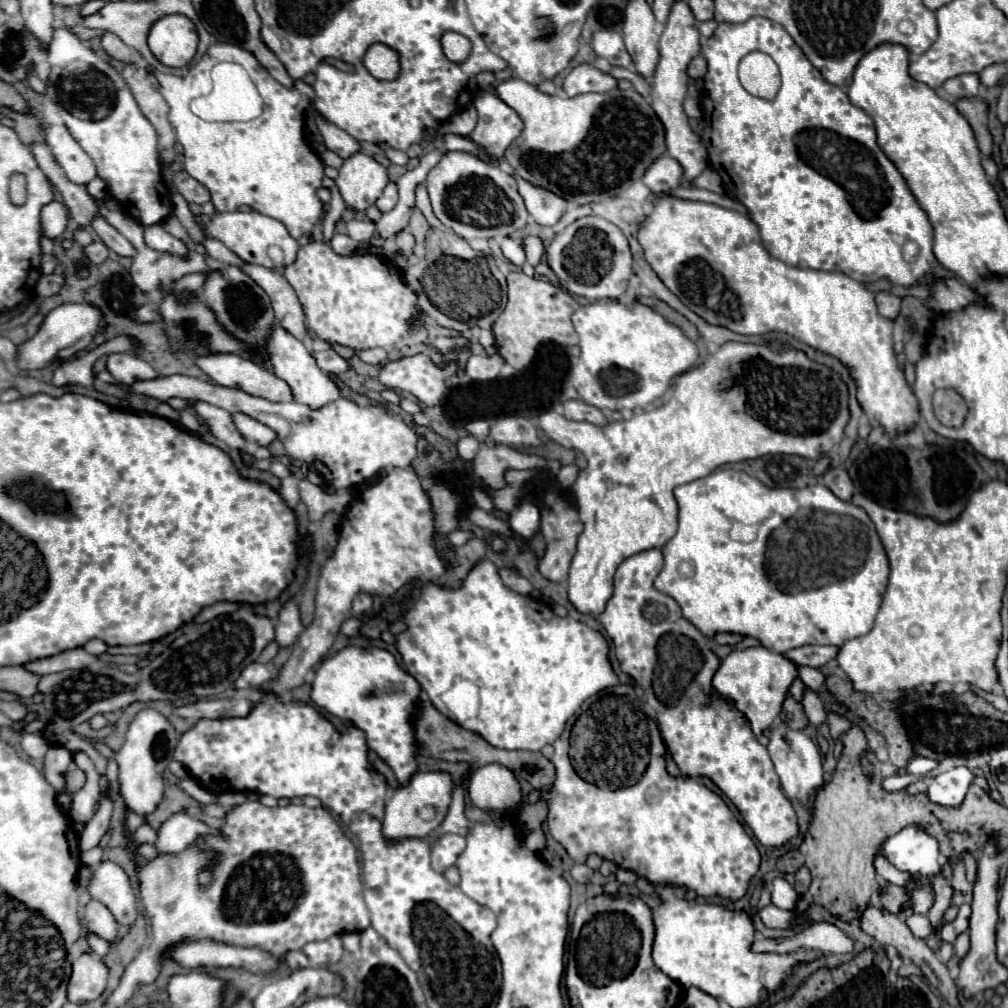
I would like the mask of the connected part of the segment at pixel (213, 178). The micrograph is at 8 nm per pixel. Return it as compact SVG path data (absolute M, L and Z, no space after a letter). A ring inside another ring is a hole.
M220 42L211 44L198 61L184 67L183 76L161 74L147 66L147 70L159 80L161 94L171 106L169 122L183 146L185 172L211 192L211 202L219 212L233 212L241 206L249 206L269 218L283 222L295 240L309 236L323 214L323 202L317 198L317 188L321 188L321 180L325 176L321 158L309 148L305 138L303 116L313 100L313 88L303 80L295 80L293 88L285 88L273 80L265 68L261 68L251 52L245 52L235 44L216 44ZM219 62L241 64L249 72L265 102L263 114L259 118L251 122L219 124L205 122L191 112L193 100L211 94L213 68Z

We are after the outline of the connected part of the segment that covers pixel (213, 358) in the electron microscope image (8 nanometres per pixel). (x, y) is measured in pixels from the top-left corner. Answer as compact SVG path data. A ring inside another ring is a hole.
M205 354L205 356L195 356L195 364L219 386L227 386L227 388L241 388L243 392L257 396L257 398L265 398L271 402L289 402L293 400L289 386L277 378L271 370L261 368L259 364L255 364L249 358L243 358L239 354Z

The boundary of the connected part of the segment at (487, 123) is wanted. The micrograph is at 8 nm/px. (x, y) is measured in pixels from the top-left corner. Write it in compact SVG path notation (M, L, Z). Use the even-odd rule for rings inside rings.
M481 92L473 106L479 112L479 122L469 138L481 144L489 156L503 160L505 148L521 134L521 118L491 92Z

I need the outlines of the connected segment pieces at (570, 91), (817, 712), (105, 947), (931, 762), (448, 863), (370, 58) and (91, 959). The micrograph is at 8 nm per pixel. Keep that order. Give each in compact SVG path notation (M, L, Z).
M581 64L575 66L563 80L563 90L567 96L579 96L579 94L589 94L589 92L609 92L617 86L617 80L611 78L609 74L589 66Z
M805 688L801 704L803 704L803 708L805 708L805 712L807 712L807 716L809 716L811 724L815 724L815 726L817 726L817 724L825 722L825 710L823 710L823 702L819 700L819 696L817 696L813 690Z
M91 934L91 936L87 938L87 942L89 942L89 946L93 948L93 952L95 952L99 958L105 958L105 956L109 954L109 942L107 942L107 940L101 940L99 936Z
M917 756L917 758L913 758L913 760L907 764L907 768L905 768L903 772L909 772L909 774L915 774L915 776L921 776L921 774L927 774L927 772L935 770L937 766L939 766L939 760Z
M459 834L439 836L439 842L435 842L431 848L433 870L445 872L447 868L451 868L463 850L465 850L465 838L463 836L459 836Z
M373 44L367 50L363 62L365 62L367 70L379 80L393 80L399 74L399 56L389 46Z
M83 954L73 962L73 974L69 980L69 1002L87 1004L97 1000L107 988L107 968L103 960L93 954Z

